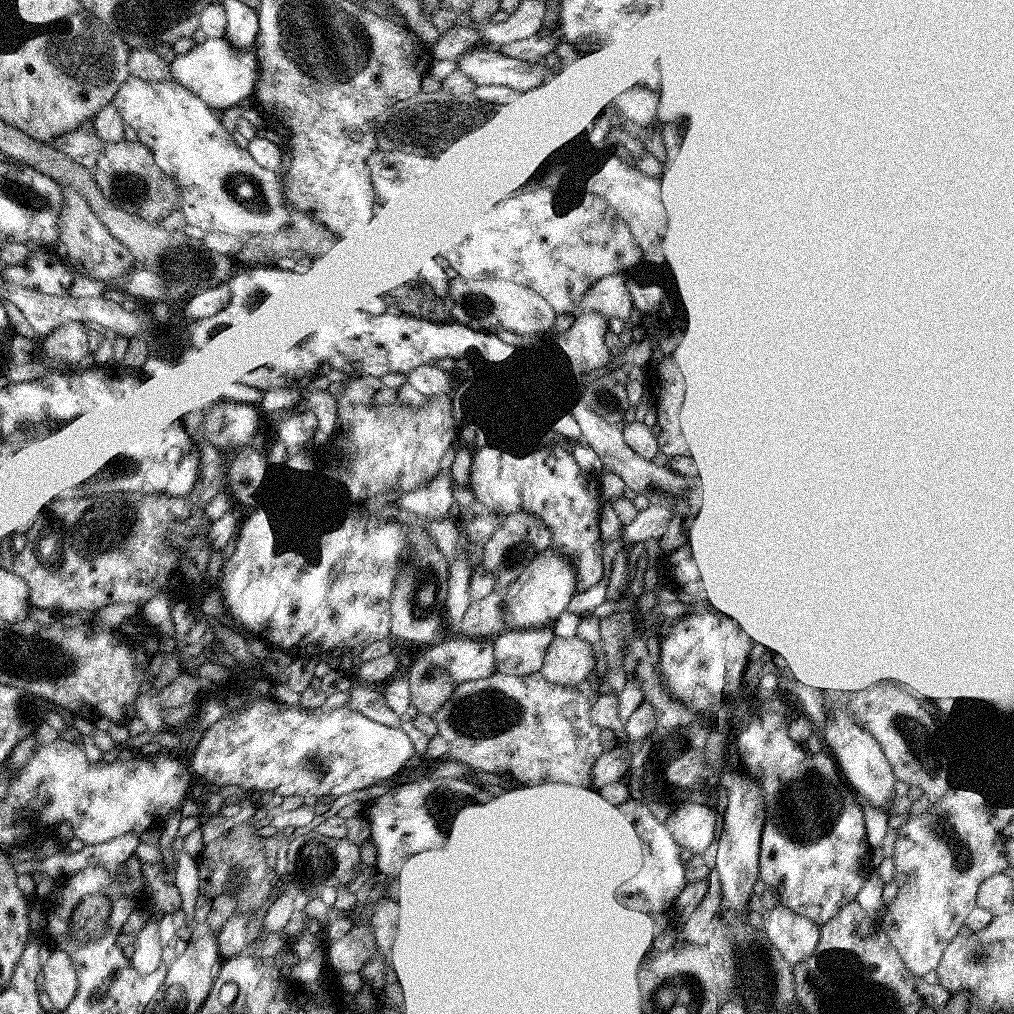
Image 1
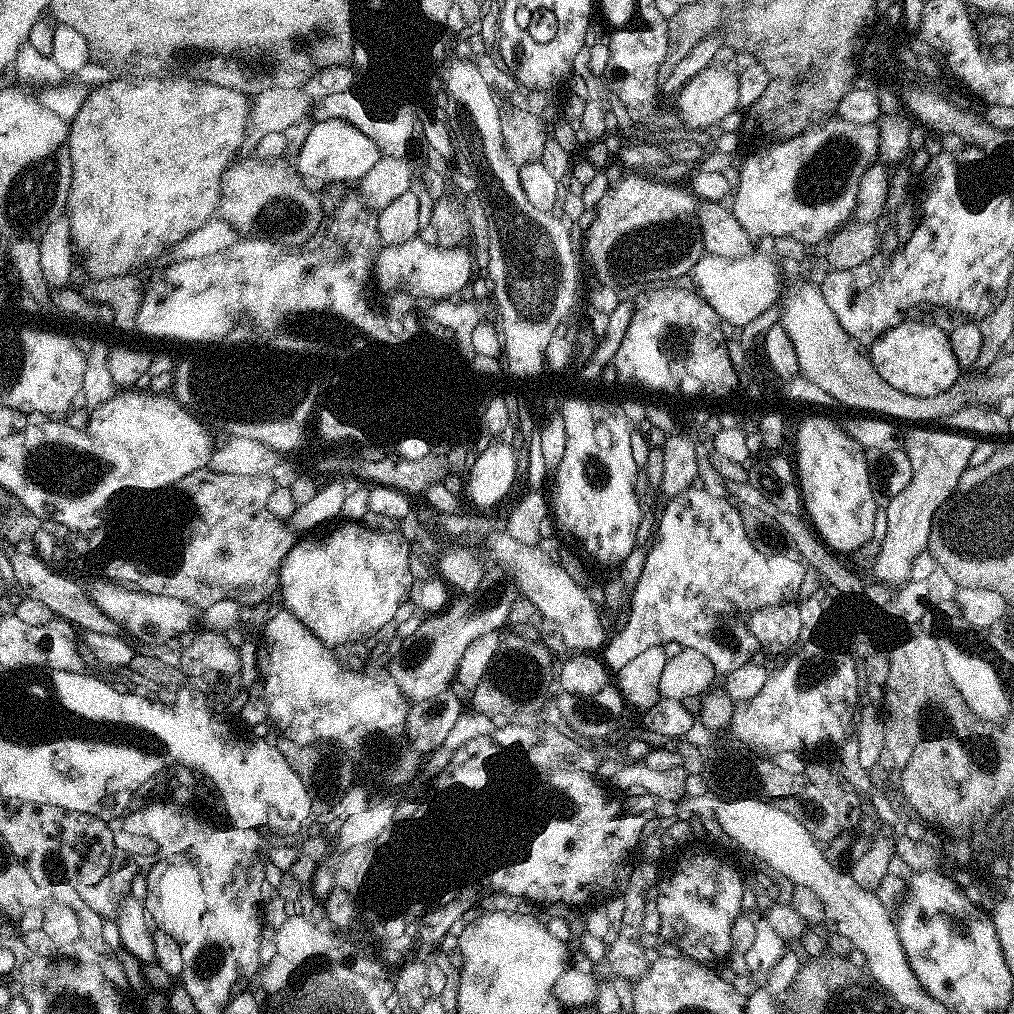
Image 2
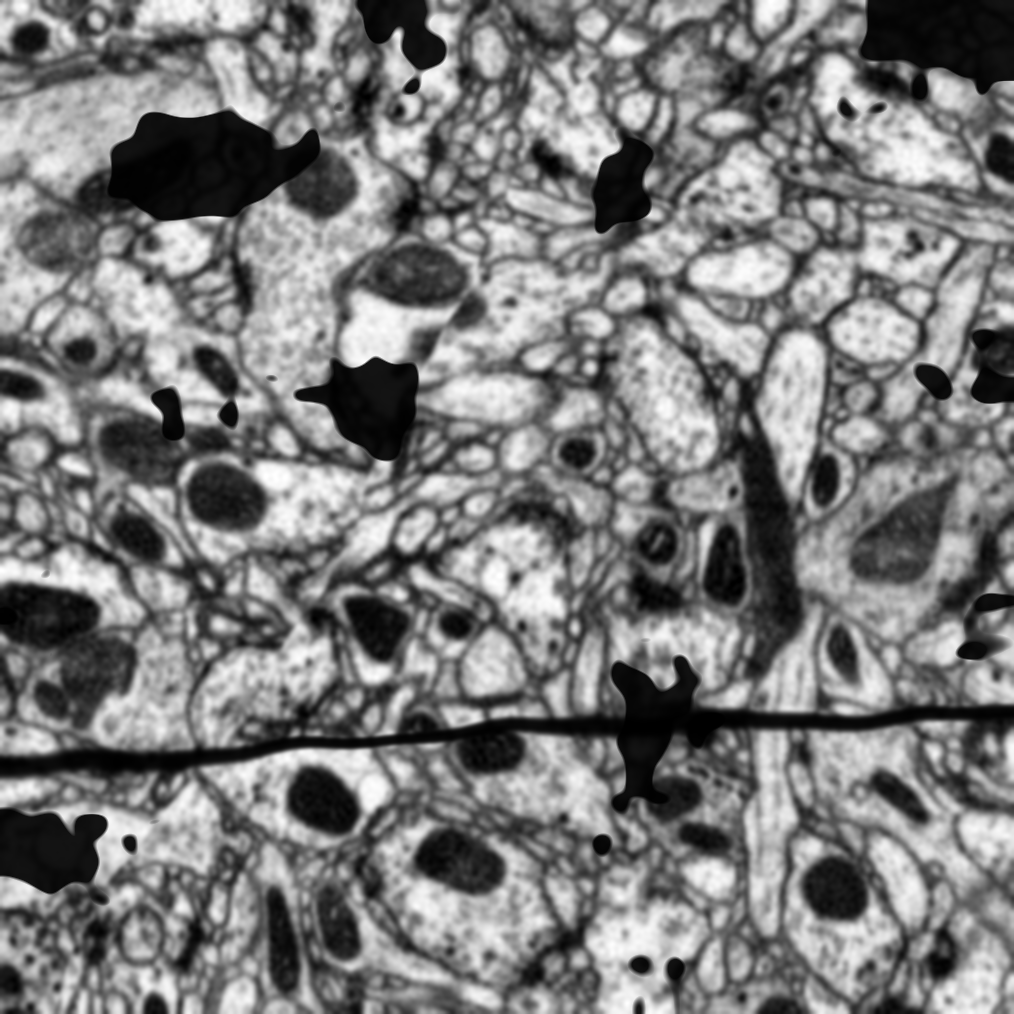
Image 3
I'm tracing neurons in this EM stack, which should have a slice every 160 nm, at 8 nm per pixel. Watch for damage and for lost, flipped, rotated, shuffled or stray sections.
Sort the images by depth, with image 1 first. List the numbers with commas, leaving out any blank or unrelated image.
1, 3, 2

